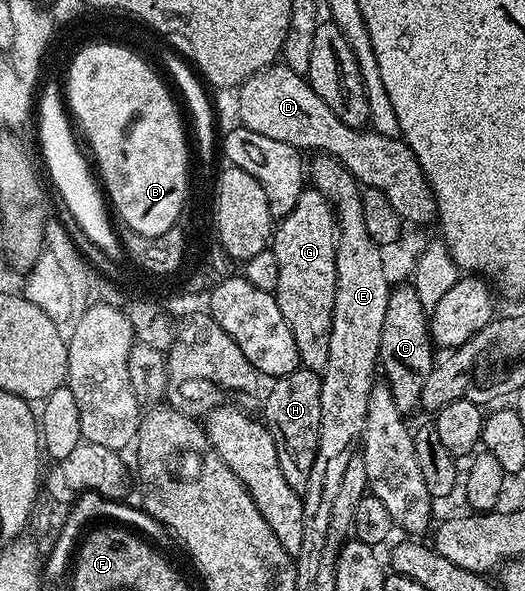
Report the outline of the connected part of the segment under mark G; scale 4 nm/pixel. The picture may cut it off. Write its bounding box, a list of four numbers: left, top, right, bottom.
[270,187,336,371]

